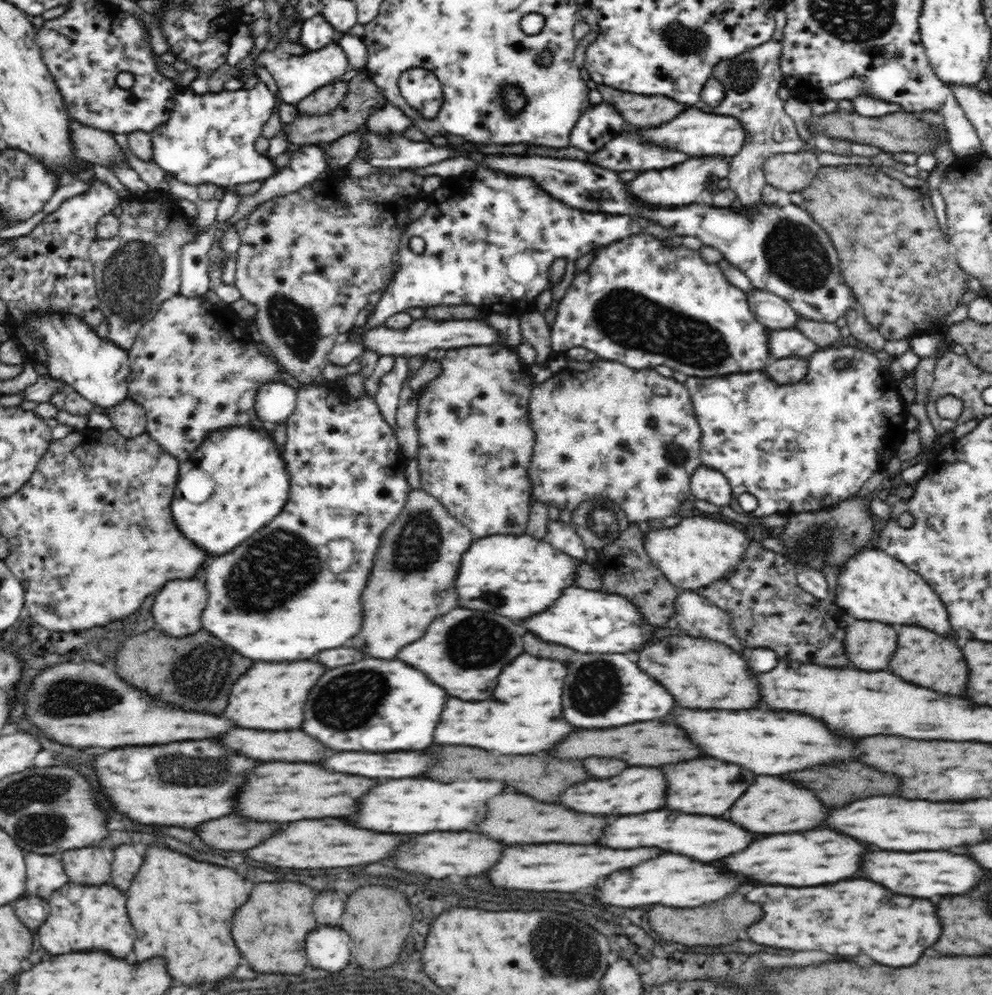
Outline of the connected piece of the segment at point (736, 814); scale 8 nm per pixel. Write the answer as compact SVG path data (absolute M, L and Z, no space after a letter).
M758 776L756 782L750 786L746 796L742 796L736 806L728 812L730 820L752 830L752 832L764 832L764 834L778 834L778 832L808 832L816 830L826 820L826 806L810 792L808 788L802 788L800 784L794 784L790 780L782 780L776 776Z

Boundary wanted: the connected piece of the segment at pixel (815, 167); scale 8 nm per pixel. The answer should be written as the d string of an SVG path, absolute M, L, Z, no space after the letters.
M779 153L765 161L763 174L767 185L801 192L812 184L820 168L818 153Z

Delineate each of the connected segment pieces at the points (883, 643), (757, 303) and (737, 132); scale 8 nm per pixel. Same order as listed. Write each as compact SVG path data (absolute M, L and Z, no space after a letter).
M854 622L846 632L848 656L862 670L882 670L896 648L896 632L880 622Z
M751 289L745 295L753 316L768 329L792 329L800 318L788 302L771 292Z
M688 110L674 120L646 130L646 140L654 140L654 144L662 144L662 148L674 148L676 152L690 157L726 156L732 158L742 150L742 144L748 140L748 132L732 116L706 114L702 110Z

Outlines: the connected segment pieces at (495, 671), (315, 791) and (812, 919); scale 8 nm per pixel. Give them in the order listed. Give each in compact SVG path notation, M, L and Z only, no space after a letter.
M456 608L448 616L438 618L428 628L428 634L422 640L402 648L400 660L428 674L428 678L434 680L438 686L446 688L450 696L470 702L488 700L494 696L498 678L506 664L512 664L524 652L524 632L526 626L520 620L512 622L498 614Z
M272 762L250 774L250 784L240 796L240 812L254 820L264 822L294 822L294 820L318 820L318 818L346 818L350 812L358 812L358 800L378 784L378 780L362 776L346 776L342 772L330 772L328 768L314 764L288 764Z
M850 880L850 882L838 882L832 886L814 886L814 888L788 888L788 886L758 886L746 894L750 902L758 902L766 910L766 918L762 918L758 924L748 928L750 938L756 944L774 946L774 948L790 948L790 950L818 950L832 956L858 956L864 954L870 960L904 968L910 964L918 964L922 954L938 942L938 936L942 936L942 924L938 924L938 914L934 912L934 904L924 898L906 898L900 894L894 894L880 884L874 884L870 880Z

